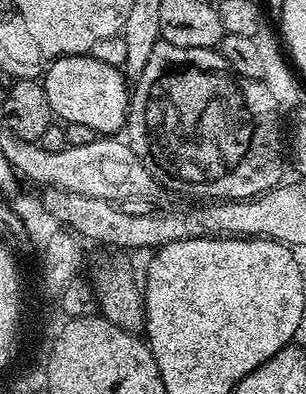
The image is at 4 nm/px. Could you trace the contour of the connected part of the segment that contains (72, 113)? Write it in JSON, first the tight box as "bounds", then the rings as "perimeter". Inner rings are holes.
{"bounds":[42,54,130,137],"perimeter":[[[91,54],[64,55],[48,66],[42,76],[42,82],[46,101],[50,101],[50,109],[57,120],[65,124],[86,125],[100,137],[112,137],[125,130],[130,83],[121,68],[95,59]]]}

